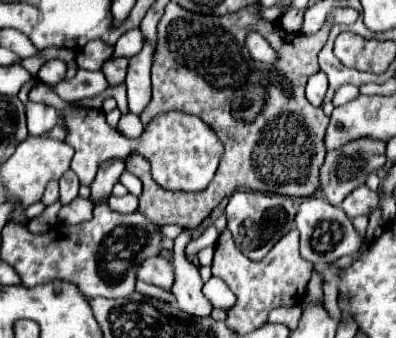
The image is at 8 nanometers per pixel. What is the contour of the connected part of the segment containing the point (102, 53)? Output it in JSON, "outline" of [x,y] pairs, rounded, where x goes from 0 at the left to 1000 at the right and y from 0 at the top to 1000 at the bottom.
{"outline":[[[242,115],[242,121],[232,121],[232,127],[217,127],[217,133],[202,145],[192,180],[197,180],[197,192],[202,192],[207,204],[253,210],[258,186],[263,186],[268,175],[278,175],[278,163],[283,163],[283,133],[253,127],[253,121]]]}

